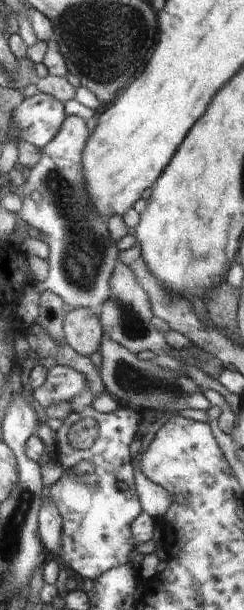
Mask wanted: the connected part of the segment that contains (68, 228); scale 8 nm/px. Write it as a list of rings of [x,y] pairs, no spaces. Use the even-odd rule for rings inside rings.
[[[69,114],[61,133],[42,150],[43,156],[28,178],[24,187],[24,208],[19,217],[47,237],[46,242],[50,248],[48,259],[50,270],[46,280],[40,284],[40,288],[58,294],[63,302],[71,305],[73,309],[86,307],[101,314],[103,306],[111,297],[110,283],[121,264],[122,251],[119,250],[112,228],[109,227],[109,218],[97,211],[90,195],[88,178],[84,171],[84,152],[91,138],[87,122],[83,118]]]

